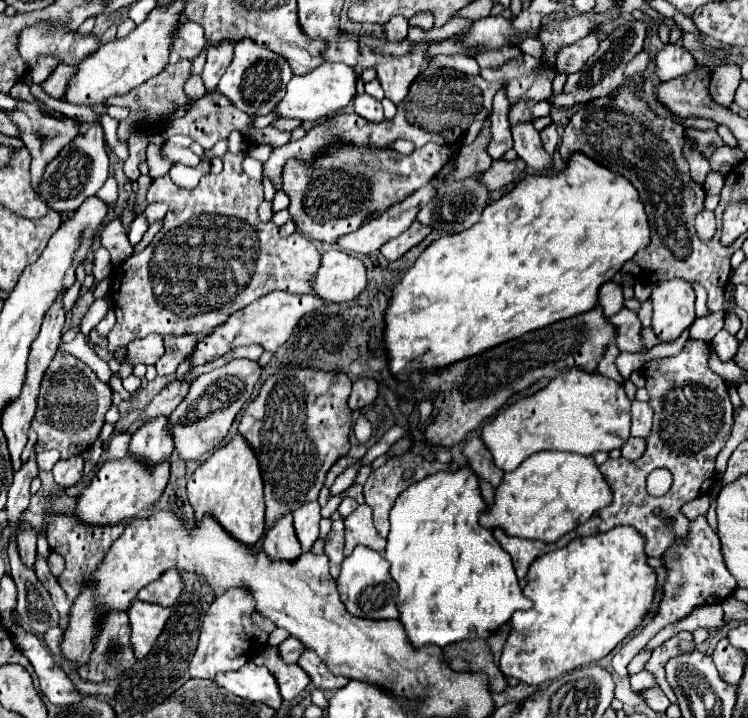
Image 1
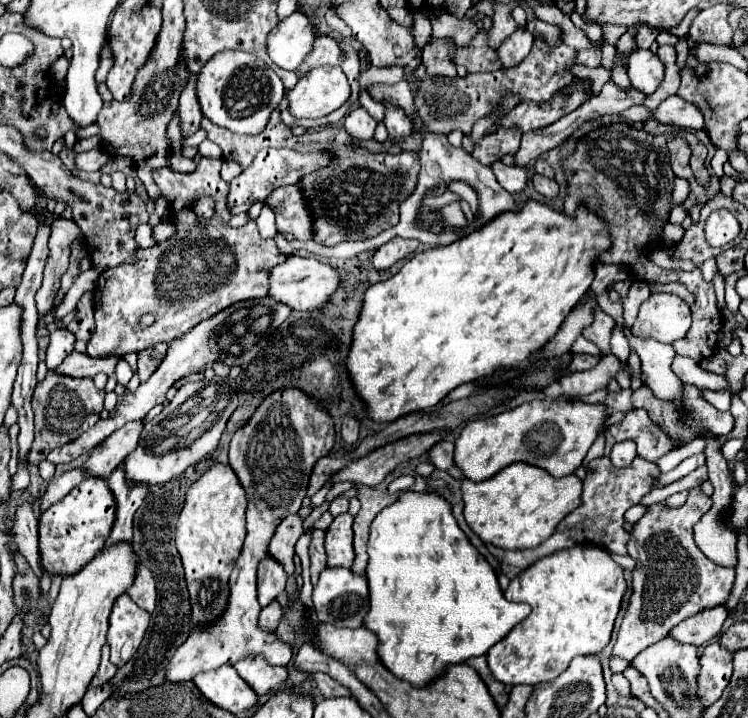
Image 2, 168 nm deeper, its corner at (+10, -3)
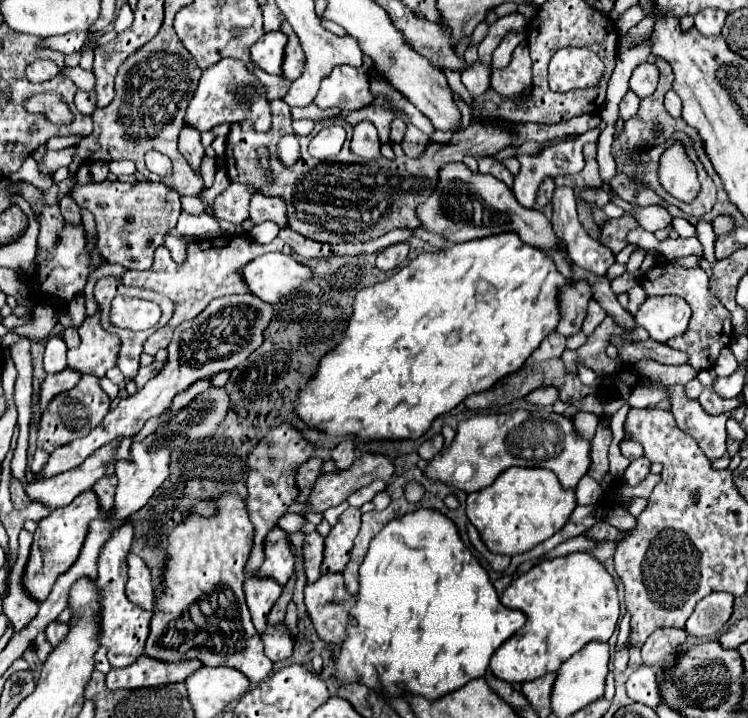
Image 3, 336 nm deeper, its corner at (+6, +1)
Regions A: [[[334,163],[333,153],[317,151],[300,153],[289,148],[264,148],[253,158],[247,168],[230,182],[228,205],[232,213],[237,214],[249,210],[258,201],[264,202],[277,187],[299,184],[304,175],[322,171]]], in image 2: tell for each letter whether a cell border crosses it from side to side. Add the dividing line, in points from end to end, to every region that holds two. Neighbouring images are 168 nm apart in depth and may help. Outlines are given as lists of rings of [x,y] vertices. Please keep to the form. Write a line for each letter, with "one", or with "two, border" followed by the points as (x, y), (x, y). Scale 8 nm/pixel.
A: one

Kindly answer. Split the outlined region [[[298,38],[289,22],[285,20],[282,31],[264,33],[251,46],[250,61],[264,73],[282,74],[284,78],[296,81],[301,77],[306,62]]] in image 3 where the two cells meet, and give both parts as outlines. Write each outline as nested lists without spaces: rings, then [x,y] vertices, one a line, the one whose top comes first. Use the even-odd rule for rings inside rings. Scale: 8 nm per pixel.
[[[287,20],[282,25],[282,31],[288,39],[288,43],[285,44],[283,64],[281,66],[282,76],[291,81],[296,81],[304,71],[306,57],[303,54],[301,43],[299,43],[299,37],[297,37]]]
[[[283,31],[264,33],[249,49],[250,61],[264,73],[280,75],[287,43],[288,39]]]

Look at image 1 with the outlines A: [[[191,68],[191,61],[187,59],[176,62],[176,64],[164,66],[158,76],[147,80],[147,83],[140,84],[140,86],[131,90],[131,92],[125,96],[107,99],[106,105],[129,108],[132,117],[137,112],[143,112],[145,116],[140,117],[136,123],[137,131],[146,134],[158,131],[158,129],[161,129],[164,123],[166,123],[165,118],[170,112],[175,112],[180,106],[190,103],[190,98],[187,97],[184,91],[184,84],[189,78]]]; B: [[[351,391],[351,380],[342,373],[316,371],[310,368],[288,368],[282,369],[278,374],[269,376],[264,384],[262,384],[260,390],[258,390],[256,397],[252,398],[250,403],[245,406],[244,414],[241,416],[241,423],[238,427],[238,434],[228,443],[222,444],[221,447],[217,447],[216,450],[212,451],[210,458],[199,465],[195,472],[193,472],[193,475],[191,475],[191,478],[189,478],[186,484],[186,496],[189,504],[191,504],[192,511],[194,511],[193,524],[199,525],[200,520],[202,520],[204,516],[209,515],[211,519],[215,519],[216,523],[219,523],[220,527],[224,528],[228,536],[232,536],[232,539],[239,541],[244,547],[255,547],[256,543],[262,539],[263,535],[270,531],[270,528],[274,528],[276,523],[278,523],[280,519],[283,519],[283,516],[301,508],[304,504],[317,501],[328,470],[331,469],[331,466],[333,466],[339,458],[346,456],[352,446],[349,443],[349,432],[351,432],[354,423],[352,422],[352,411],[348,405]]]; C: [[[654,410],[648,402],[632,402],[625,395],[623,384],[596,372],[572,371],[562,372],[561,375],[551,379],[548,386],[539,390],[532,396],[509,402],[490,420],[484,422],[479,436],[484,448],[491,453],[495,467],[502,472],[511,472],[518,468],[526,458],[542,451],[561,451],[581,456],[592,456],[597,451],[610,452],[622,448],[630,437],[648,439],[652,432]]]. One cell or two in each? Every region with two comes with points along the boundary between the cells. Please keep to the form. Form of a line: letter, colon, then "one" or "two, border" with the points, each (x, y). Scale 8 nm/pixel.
A: one
B: two, border (238, 432), (253, 452), (259, 466), (265, 508), (264, 533)
C: two, border (632, 402), (629, 407), (630, 436)

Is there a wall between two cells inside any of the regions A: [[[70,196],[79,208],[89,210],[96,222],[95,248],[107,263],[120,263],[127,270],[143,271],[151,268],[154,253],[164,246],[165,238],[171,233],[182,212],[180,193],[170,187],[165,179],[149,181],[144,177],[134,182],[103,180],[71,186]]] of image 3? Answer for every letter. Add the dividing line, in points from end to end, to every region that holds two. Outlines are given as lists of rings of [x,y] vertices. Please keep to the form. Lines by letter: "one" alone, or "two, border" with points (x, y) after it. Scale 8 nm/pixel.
A: one

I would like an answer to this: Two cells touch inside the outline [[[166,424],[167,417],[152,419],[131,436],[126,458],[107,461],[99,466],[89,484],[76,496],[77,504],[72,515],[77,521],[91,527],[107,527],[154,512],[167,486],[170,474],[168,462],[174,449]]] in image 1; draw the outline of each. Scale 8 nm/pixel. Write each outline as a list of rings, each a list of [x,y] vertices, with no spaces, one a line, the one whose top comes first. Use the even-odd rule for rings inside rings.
[[[167,417],[152,419],[131,436],[128,455],[143,463],[144,467],[158,467],[168,463],[174,449],[172,438],[166,430]]]
[[[131,455],[103,463],[81,494],[76,496],[77,504],[72,515],[87,526],[107,527],[152,514],[167,486],[169,466],[169,463],[163,463],[158,467],[144,467]]]

